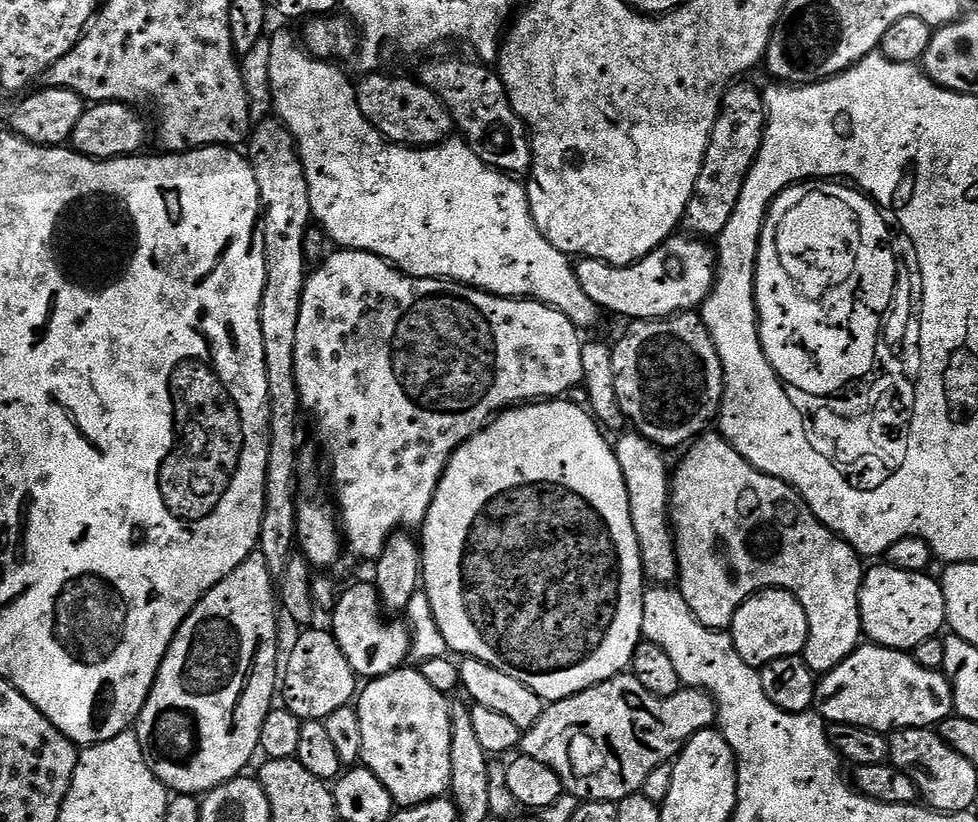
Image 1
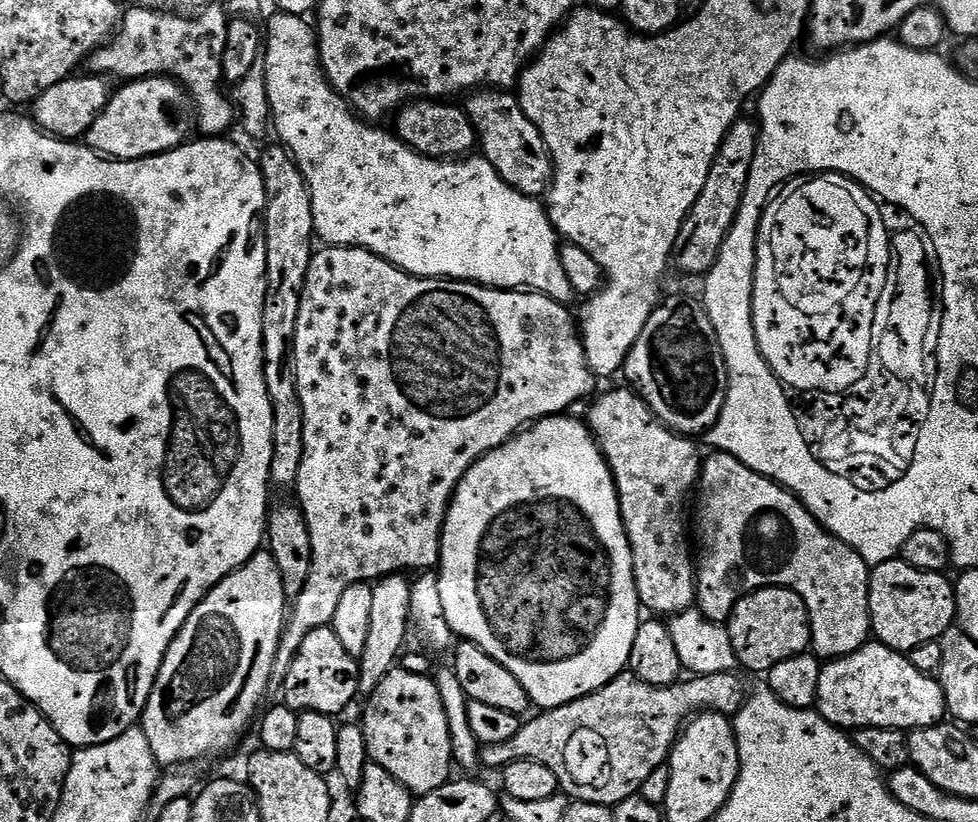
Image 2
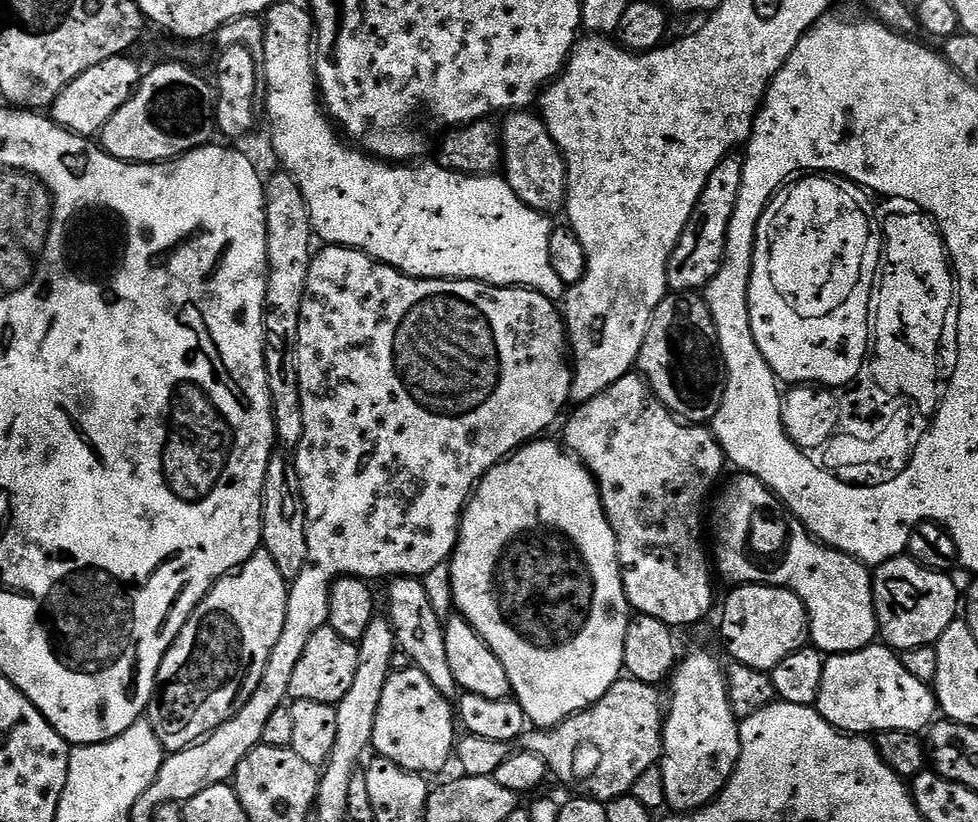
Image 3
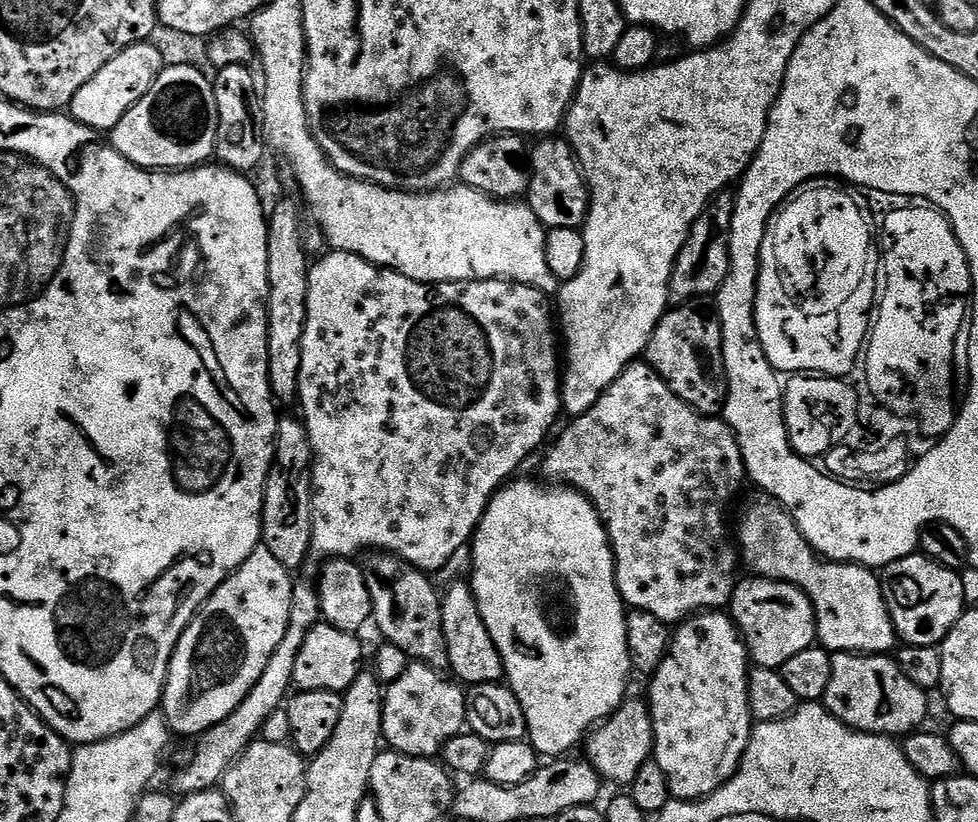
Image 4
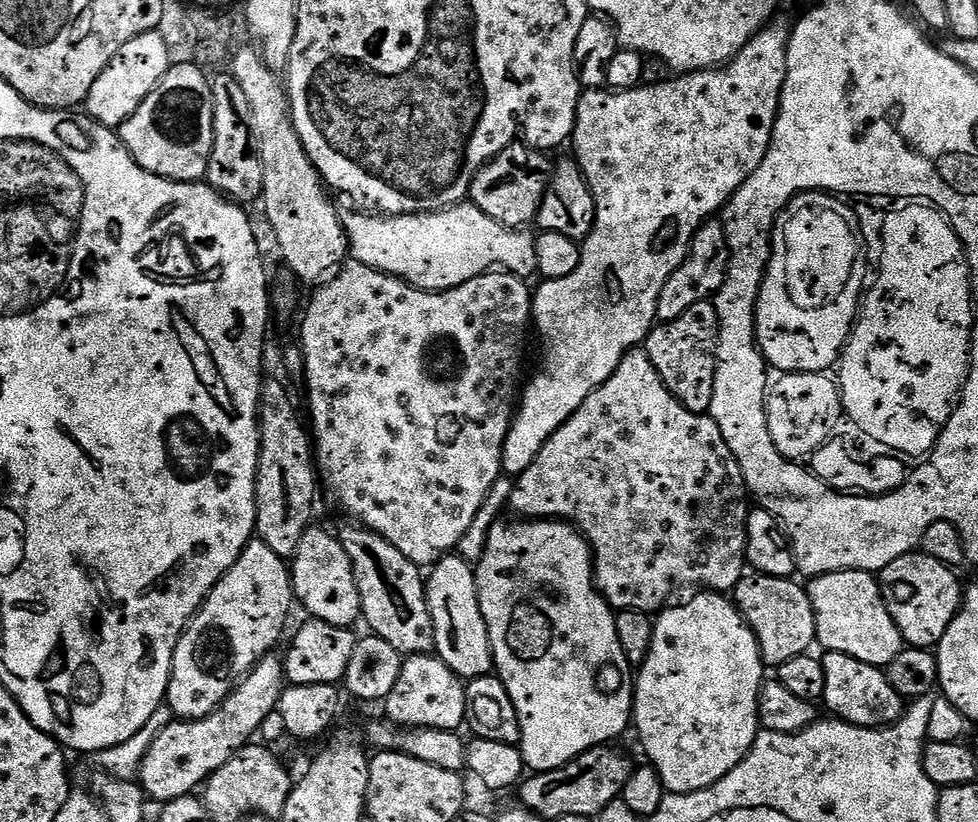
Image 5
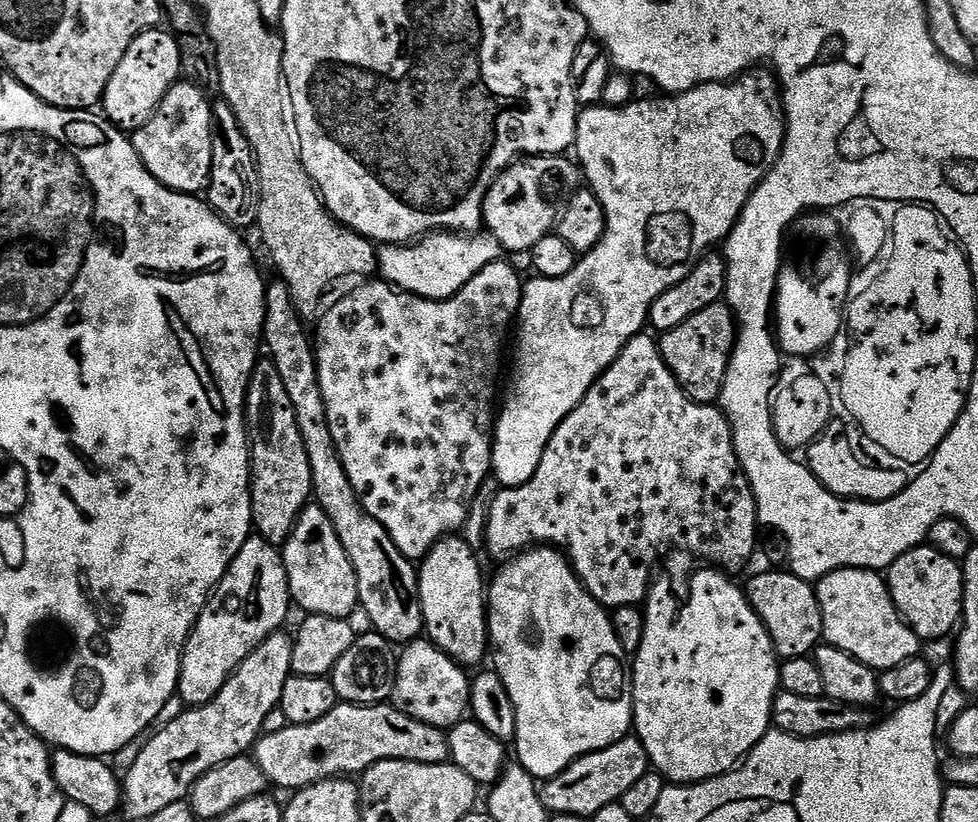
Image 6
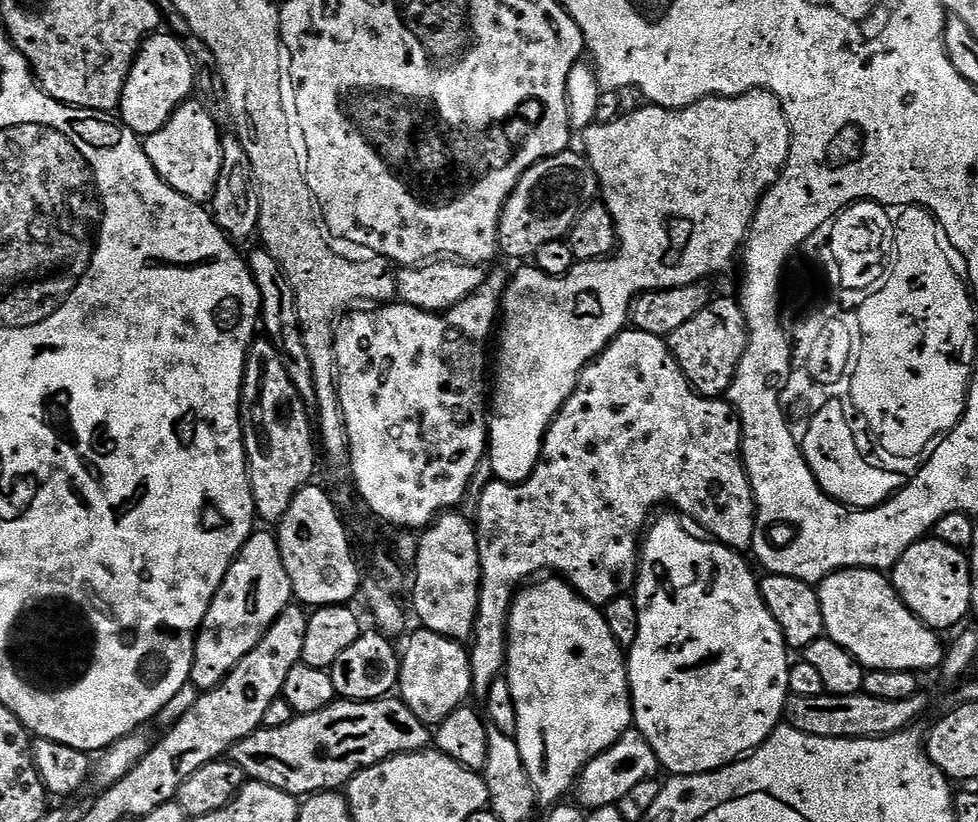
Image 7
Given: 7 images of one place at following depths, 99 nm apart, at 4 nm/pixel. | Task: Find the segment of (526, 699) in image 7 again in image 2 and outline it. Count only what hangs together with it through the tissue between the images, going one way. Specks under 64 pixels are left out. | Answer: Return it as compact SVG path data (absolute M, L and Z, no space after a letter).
M561 414L537 420L524 431L516 433L500 448L487 452L481 460L474 462L474 466L470 466L448 504L444 529L440 535L438 575L443 613L453 637L478 646L483 652L490 654L494 662L506 666L506 670L510 670L510 674L514 674L514 678L522 682L529 701L535 707L537 704L537 709L557 708L588 696L609 684L615 676L621 675L628 668L634 634L638 634L638 626L642 622L642 605L634 582L634 562L622 522L616 483L592 436L592 429L583 419L575 420L572 414Z

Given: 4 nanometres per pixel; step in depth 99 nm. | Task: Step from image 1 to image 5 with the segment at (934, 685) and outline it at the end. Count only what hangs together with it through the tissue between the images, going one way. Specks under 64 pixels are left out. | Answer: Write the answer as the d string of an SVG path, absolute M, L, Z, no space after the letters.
M825 651L822 659L826 670L826 690L822 704L832 711L829 713L833 717L850 724L857 724L859 728L887 728L889 724L895 724L904 715L906 701L896 693L894 686L890 686L887 671L881 670L874 664L863 664L860 660L850 658L841 652Z

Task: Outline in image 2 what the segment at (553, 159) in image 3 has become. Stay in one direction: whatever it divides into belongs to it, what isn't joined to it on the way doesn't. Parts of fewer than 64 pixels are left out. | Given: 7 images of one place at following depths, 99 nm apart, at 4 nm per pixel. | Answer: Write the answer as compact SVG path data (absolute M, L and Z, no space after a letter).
M476 90L467 97L466 111L478 137L478 148L485 160L498 170L506 183L527 196L543 197L552 186L552 159L548 157L548 147L534 122L526 118L519 99L508 90Z

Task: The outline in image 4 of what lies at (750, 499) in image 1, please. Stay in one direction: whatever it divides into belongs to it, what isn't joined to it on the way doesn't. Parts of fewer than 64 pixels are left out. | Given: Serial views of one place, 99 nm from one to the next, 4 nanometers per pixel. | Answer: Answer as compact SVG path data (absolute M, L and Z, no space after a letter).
M764 498L761 504L750 505L748 513L741 518L738 552L743 563L744 560L748 563L748 568L752 571L749 573L766 580L784 580L787 584L793 584L794 587L805 592L810 598L813 610L816 611L816 635L819 643L827 648L829 653L888 654L897 647L896 627L892 625L888 607L882 598L879 575L862 564L829 562L821 558L804 541L804 535L798 530L797 524L792 521L791 514L785 512L771 499Z

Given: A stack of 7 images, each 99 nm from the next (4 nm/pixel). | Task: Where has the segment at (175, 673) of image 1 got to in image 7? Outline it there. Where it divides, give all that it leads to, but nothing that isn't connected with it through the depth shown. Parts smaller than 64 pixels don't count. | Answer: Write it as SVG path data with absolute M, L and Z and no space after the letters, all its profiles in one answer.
M253 531L230 566L218 594L206 610L206 618L200 631L196 633L196 653L192 663L190 683L201 692L217 688L222 681L258 646L269 626L276 621L278 614L293 603L290 574L282 562L280 542L275 535L268 532Z

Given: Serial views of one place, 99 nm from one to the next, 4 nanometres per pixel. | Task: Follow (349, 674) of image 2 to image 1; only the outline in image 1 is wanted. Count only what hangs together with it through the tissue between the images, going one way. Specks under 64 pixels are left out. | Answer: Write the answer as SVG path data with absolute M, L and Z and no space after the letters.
M317 626L309 627L292 644L288 652L288 661L282 664L282 704L302 722L323 722L334 714L334 710L349 707L358 696L358 677L356 671L346 662L346 654L342 654L342 646L338 646L331 631L324 632Z

